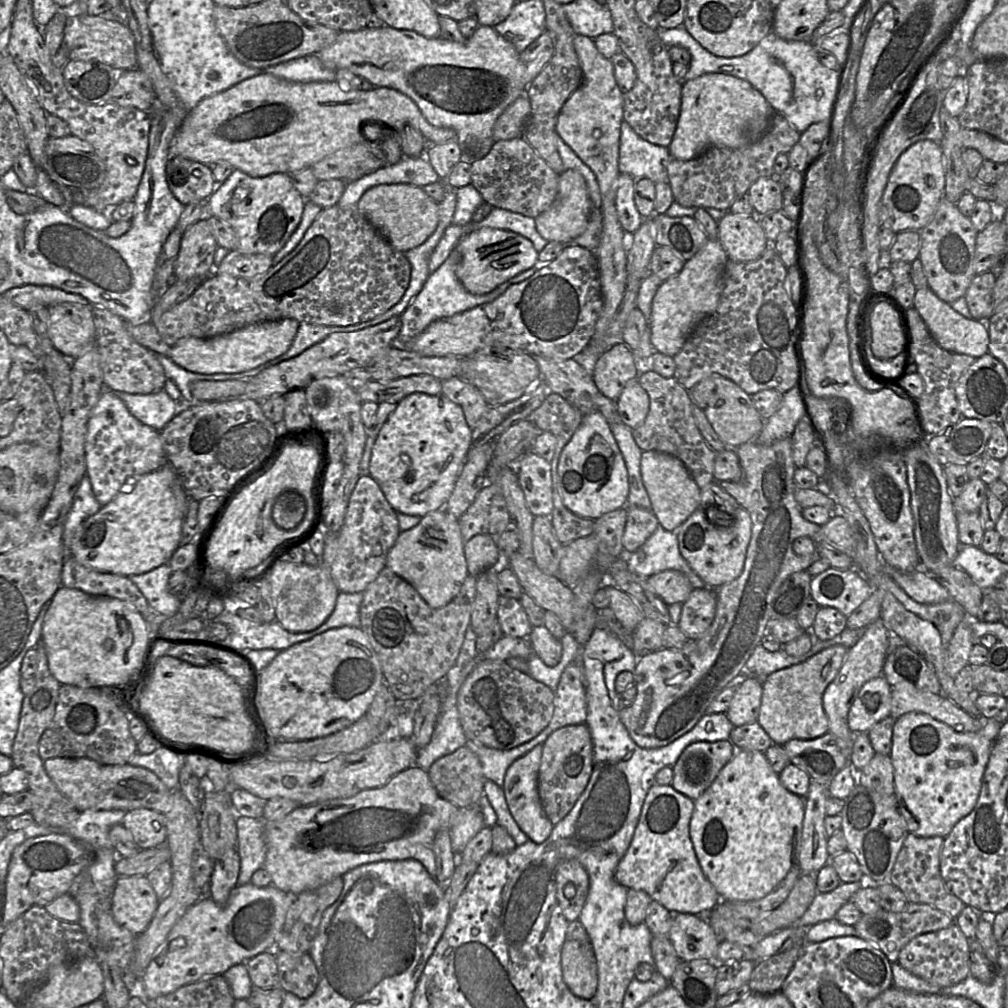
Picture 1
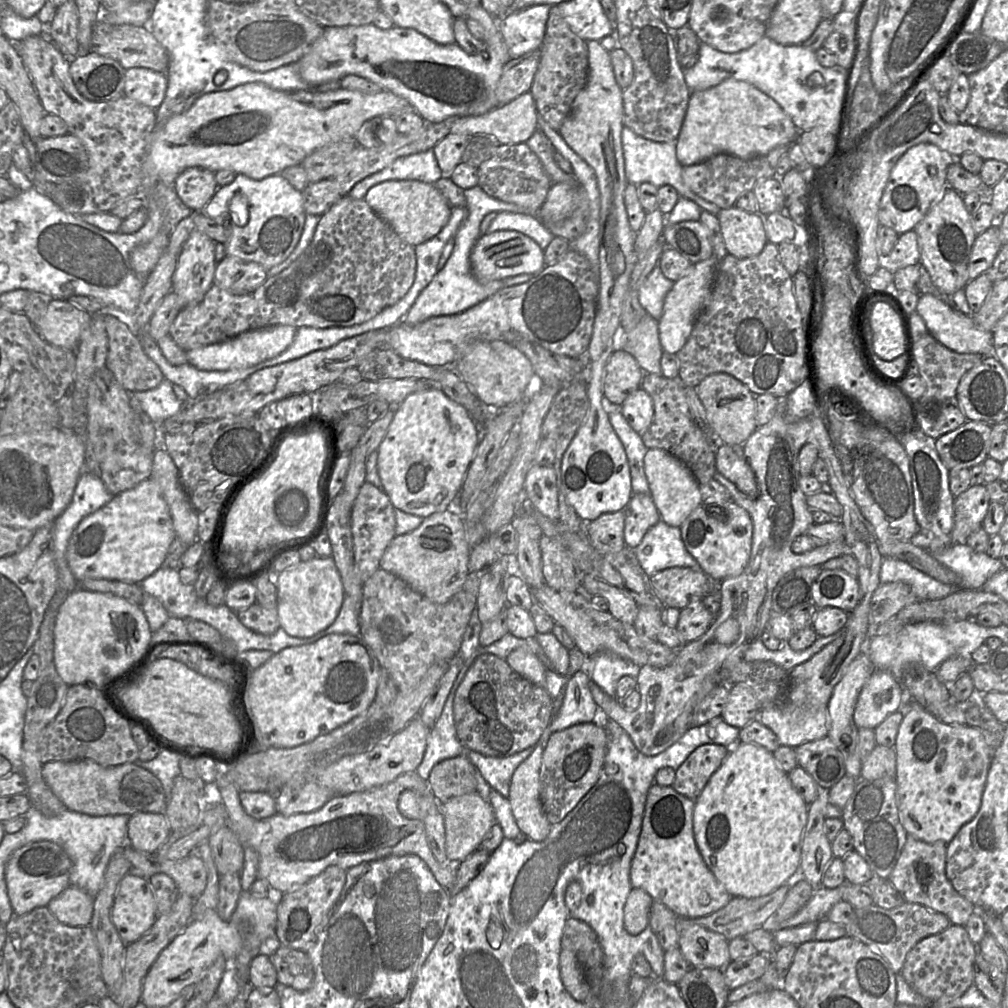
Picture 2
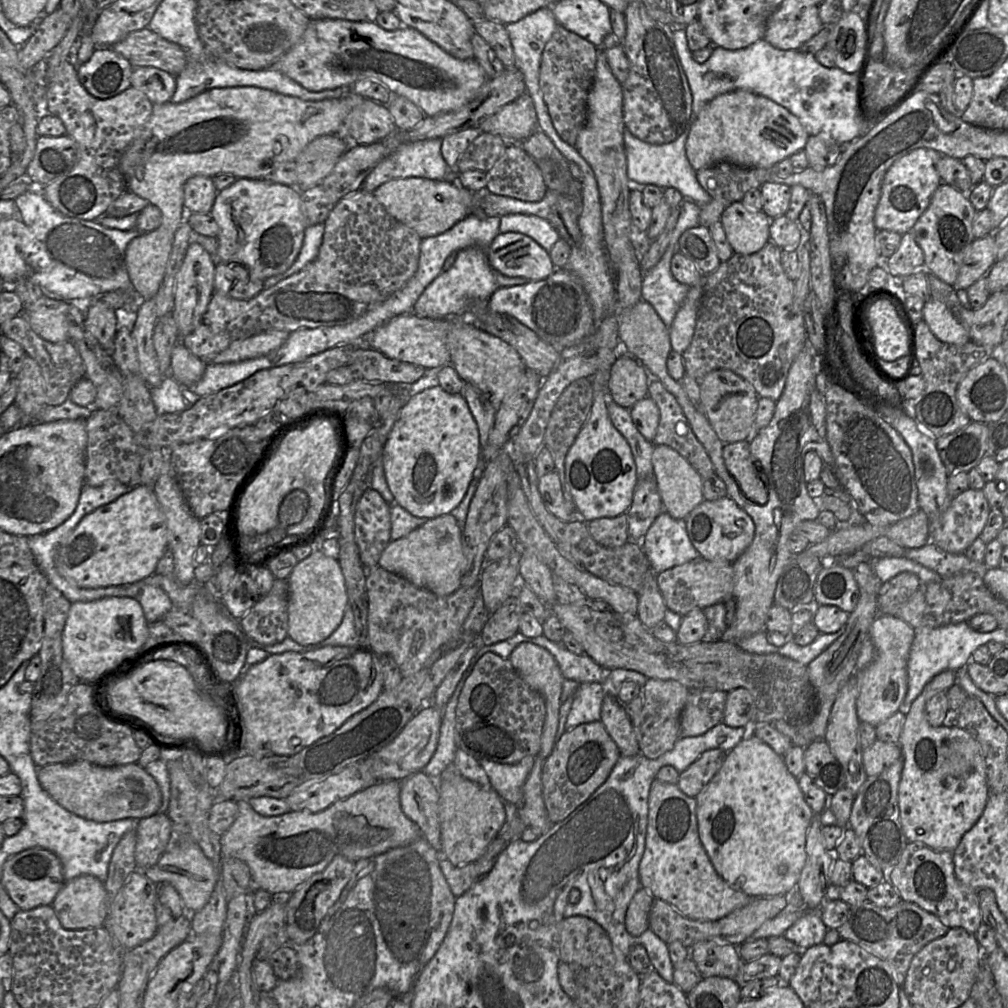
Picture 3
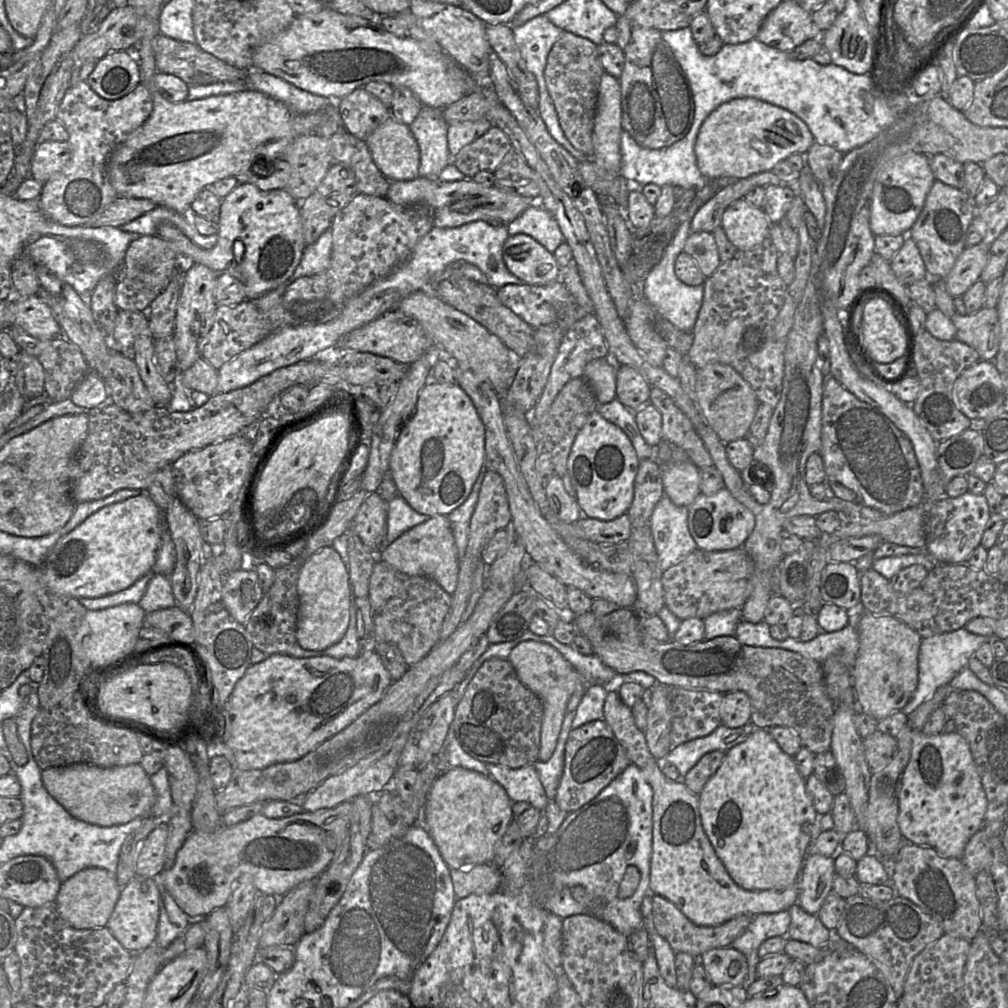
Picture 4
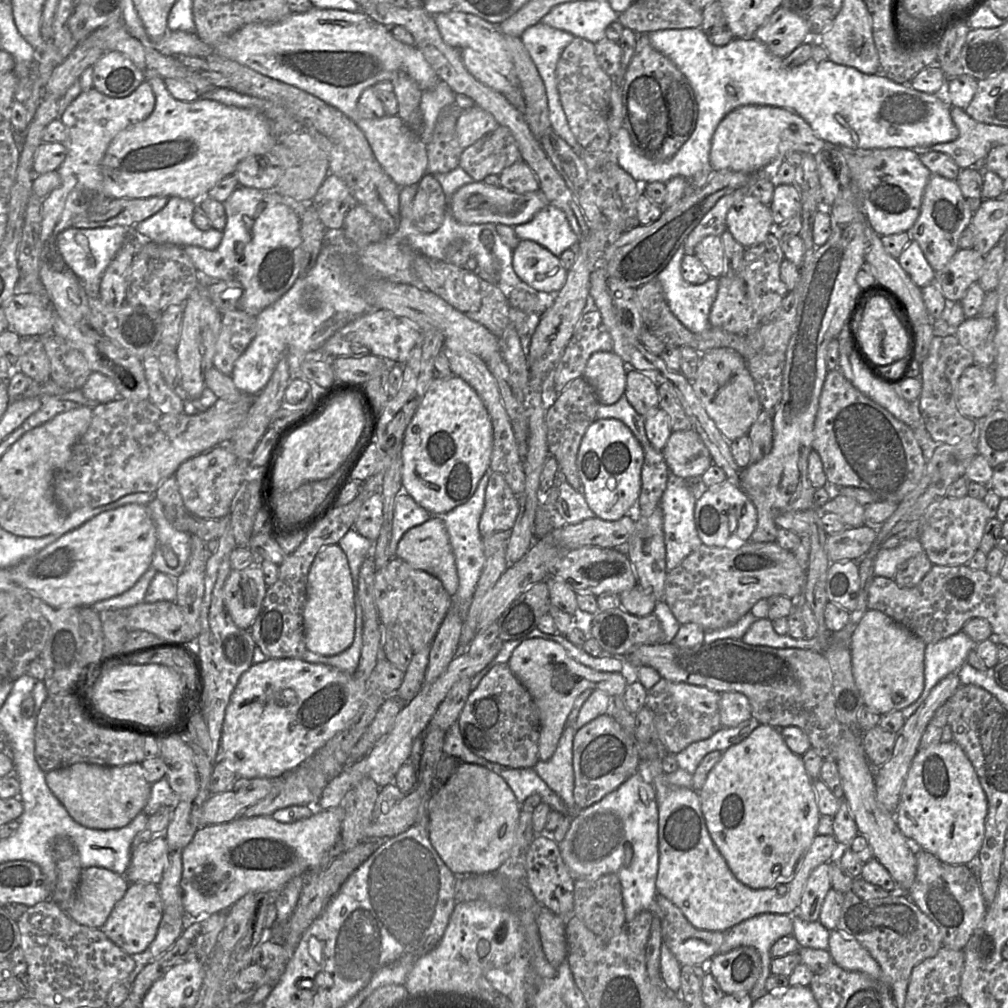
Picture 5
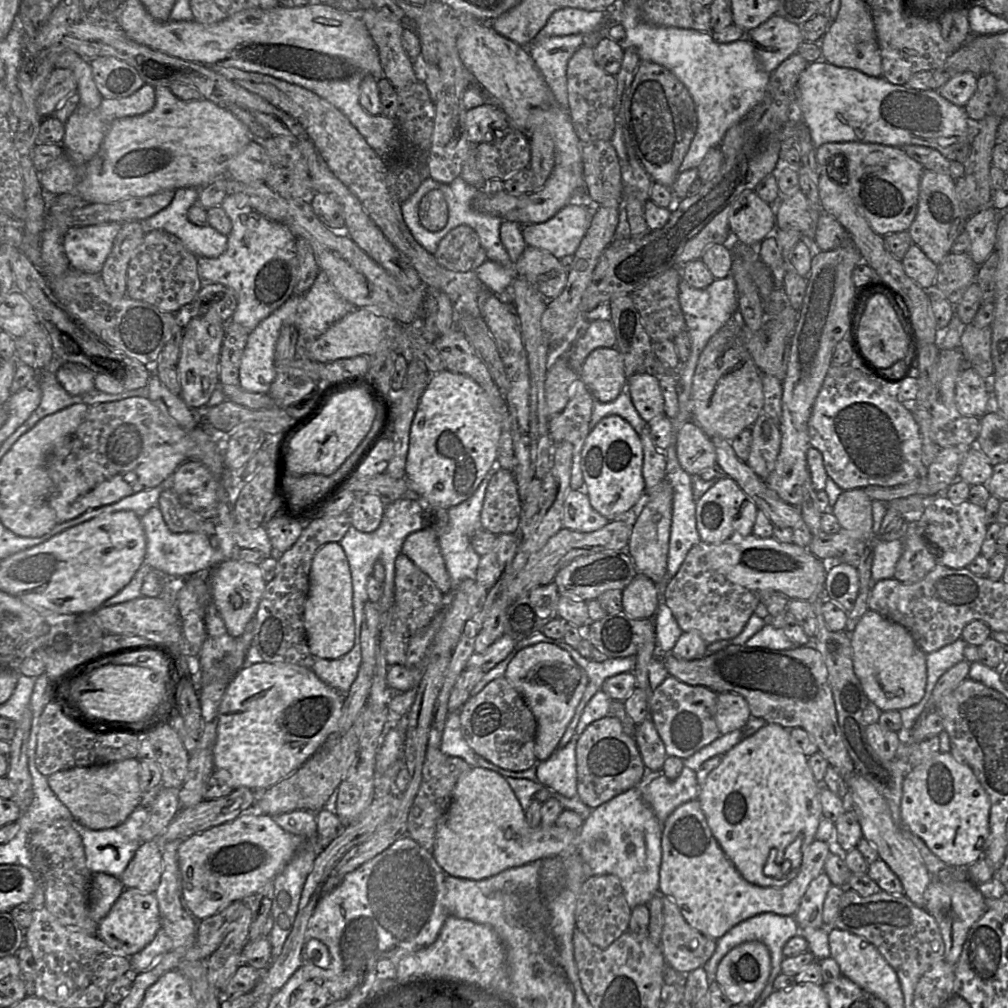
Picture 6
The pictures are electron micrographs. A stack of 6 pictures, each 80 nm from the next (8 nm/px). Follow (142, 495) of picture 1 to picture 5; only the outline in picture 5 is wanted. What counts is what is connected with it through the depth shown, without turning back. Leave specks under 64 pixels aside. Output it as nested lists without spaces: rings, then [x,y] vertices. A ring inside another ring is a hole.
[[[126,504],[98,514],[82,526],[62,535],[38,553],[8,569],[12,581],[54,608],[92,606],[96,602],[121,595],[133,587],[151,566],[156,544],[156,527],[147,506]]]

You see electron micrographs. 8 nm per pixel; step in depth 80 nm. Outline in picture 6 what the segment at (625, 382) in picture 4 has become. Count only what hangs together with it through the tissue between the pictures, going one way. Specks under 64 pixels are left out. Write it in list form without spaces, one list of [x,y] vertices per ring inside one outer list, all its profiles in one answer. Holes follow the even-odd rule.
[[[637,373],[627,379],[627,391],[639,415],[650,423],[664,415],[664,398],[659,379],[651,373]]]

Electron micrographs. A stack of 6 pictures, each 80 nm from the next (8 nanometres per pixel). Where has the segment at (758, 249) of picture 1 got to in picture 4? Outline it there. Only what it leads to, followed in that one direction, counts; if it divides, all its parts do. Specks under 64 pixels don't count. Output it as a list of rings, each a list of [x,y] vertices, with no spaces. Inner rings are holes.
[[[739,199],[723,213],[722,228],[738,251],[752,250],[769,236],[771,223],[762,208]]]

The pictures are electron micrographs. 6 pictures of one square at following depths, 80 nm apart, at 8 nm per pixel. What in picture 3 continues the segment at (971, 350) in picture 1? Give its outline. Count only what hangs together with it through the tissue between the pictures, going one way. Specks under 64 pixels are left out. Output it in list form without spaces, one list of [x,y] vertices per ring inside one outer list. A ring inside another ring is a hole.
[[[928,299],[924,303],[922,314],[930,331],[940,341],[956,345],[970,341],[967,331],[942,302]]]

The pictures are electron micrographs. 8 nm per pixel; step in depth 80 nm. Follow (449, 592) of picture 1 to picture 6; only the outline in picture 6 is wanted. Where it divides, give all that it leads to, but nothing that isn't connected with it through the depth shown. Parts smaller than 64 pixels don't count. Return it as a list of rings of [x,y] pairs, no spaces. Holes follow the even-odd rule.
[[[425,528],[412,532],[404,540],[401,553],[428,574],[443,594],[450,590],[451,579],[440,551],[439,537],[434,533]]]

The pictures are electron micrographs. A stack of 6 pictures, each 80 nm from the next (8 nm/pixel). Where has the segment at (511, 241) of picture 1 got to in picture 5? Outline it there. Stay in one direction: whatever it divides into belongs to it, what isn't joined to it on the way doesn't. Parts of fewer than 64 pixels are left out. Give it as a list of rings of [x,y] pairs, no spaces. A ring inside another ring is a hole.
[[[520,240],[513,250],[512,265],[517,276],[529,287],[550,294],[559,292],[568,273],[559,257],[531,240]]]

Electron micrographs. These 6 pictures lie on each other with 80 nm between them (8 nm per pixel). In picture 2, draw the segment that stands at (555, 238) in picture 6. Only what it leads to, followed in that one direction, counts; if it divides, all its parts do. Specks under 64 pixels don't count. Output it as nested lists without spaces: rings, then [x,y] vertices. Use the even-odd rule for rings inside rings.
[[[497,213],[489,226],[488,233],[501,230],[520,232],[533,239],[542,250],[545,250],[556,237],[535,214]]]

